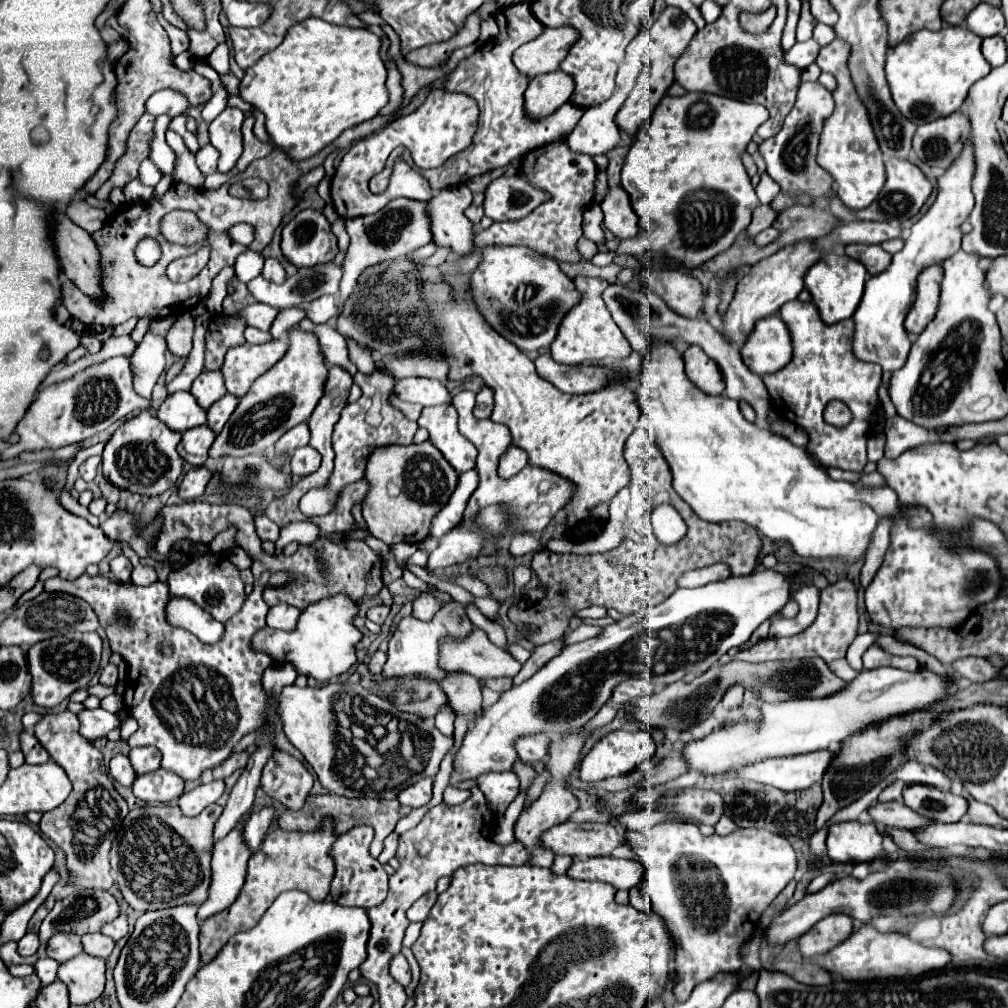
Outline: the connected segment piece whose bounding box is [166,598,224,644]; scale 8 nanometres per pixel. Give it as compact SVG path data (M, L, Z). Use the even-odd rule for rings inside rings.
M170 598L166 608L166 618L174 626L188 628L194 636L198 636L206 644L214 644L224 634L224 624L214 620L208 612L196 606L186 598Z

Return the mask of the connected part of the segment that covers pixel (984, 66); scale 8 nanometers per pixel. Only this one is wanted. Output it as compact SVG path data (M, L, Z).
M944 26L940 32L914 32L888 50L885 73L898 110L914 124L932 122L960 110L970 86L992 70L980 52L980 44L982 40L966 28Z

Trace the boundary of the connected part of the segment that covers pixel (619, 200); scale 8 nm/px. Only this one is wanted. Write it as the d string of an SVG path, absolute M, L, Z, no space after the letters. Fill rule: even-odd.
M620 184L608 190L608 194L604 196L600 206L604 212L604 226L612 234L616 234L622 240L638 236L638 232L640 232L638 216L634 214L634 210L630 206L628 192L624 192L624 188Z

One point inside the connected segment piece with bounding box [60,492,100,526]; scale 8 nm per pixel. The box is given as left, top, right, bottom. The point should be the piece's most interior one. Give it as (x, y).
(69, 502)

